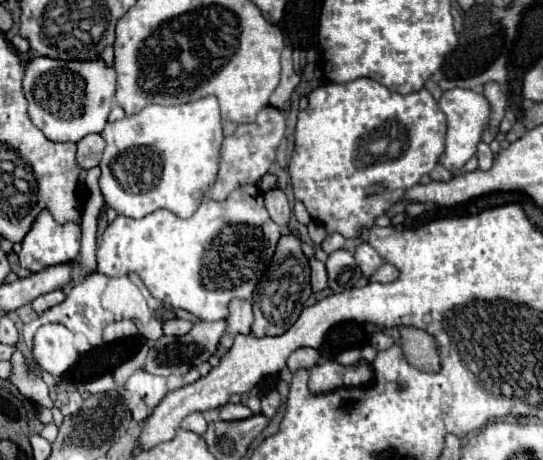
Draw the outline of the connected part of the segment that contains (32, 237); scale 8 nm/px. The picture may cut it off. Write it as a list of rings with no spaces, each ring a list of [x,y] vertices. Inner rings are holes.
[[[41,212],[21,242],[21,268],[39,272],[45,266],[71,262],[79,256],[79,240],[81,228],[77,224],[61,226],[49,212]]]

